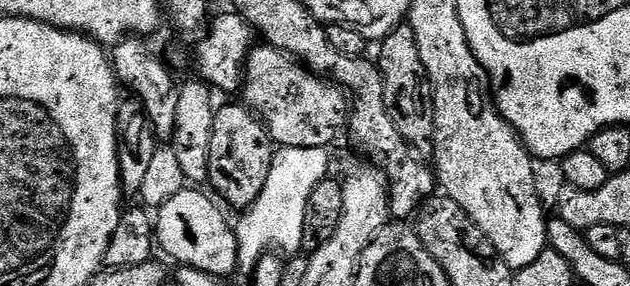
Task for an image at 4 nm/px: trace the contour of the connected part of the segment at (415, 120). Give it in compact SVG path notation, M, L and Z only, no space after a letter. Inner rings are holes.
M405 22L386 39L379 41L378 48L378 67L384 79L384 109L409 146L416 149L423 144L431 145L436 139L434 98L422 54L418 54L418 38L414 36L414 30Z

